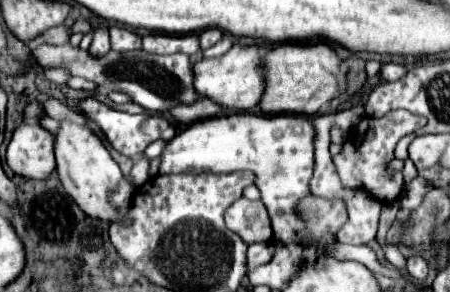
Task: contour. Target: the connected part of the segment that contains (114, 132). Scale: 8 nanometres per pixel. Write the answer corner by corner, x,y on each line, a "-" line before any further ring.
89,97
89,99
79,99
79,101
75,103
75,107
77,107
87,119
91,119
91,121
97,123
97,127
105,133
107,141
111,143
111,147
113,147
115,151
119,151
121,155
127,155
127,157
137,157
137,155
141,155
141,153
147,149
147,145
151,145
151,143
157,141
157,139
167,139
167,141
169,141
169,139
173,139
173,137
177,135
173,123
171,123
167,117
159,115
159,113
129,115
129,113
115,111
115,109
111,109
111,107
103,105
103,103
99,103
99,101
91,99
91,97

